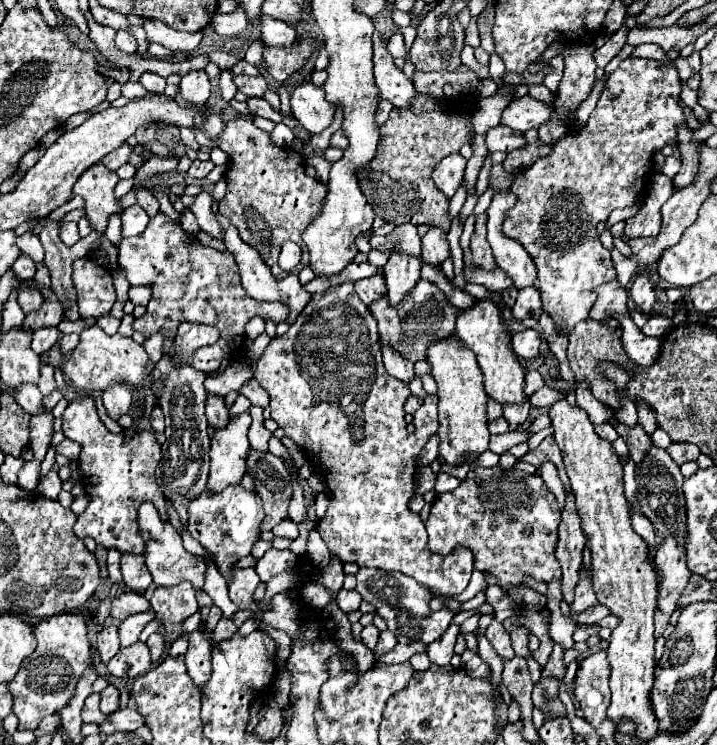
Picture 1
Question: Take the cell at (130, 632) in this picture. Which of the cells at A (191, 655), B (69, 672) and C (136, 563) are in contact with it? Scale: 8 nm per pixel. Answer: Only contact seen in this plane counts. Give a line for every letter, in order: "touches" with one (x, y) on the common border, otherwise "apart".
A: apart
B: apart
C: apart

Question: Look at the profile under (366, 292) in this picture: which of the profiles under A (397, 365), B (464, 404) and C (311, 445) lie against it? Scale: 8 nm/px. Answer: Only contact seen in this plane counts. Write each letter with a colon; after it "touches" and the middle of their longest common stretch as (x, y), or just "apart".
A: apart
B: apart
C: touches (358, 295)

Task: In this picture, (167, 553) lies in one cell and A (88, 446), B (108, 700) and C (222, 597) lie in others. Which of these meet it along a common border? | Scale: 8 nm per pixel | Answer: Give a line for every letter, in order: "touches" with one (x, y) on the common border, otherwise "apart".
A: touches (137, 523)
B: apart
C: touches (205, 571)

